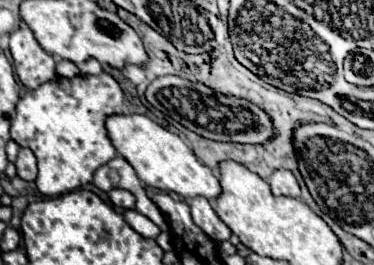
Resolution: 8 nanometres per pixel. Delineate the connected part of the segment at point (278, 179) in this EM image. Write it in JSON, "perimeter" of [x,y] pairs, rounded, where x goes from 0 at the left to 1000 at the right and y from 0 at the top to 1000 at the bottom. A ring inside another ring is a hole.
{"perimeter":[[[738,642],[722,664],[722,702],[733,740],[775,740],[775,747],[802,747],[802,694],[786,672],[775,642]]]}

